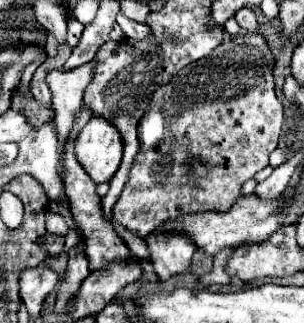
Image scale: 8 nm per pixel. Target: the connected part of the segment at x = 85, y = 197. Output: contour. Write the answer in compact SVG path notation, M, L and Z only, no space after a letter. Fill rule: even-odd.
M87 106L81 108L81 112L77 114L77 122L73 126L73 132L71 132L71 138L69 142L65 144L65 160L63 160L63 170L65 170L65 190L67 190L67 196L71 200L71 206L73 206L73 218L77 220L77 226L79 230L87 236L87 258L89 258L89 270L99 270L101 266L109 266L109 262L125 262L125 258L131 258L133 254L129 252L129 248L125 246L125 242L121 240L121 236L115 232L115 228L105 222L103 218L103 212L101 212L101 198L95 194L95 184L93 180L85 174L85 170L81 168L81 164L77 162L75 158L75 150L73 150L73 142L77 138L77 132L89 122L91 118L91 112Z

